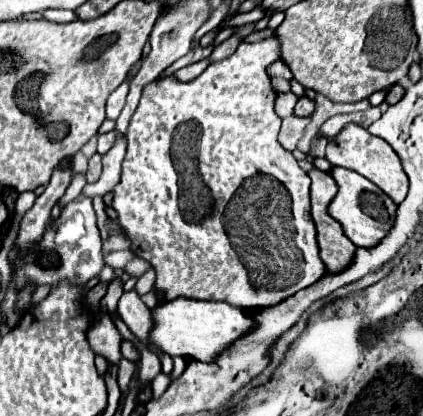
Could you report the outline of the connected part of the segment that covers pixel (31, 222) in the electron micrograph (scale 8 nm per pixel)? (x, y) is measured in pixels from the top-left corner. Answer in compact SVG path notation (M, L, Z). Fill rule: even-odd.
M54 170L46 190L36 198L34 206L24 214L16 244L30 246L32 242L36 242L36 238L40 238L40 234L44 234L44 226L50 220L50 210L66 192L70 178L72 178L72 170Z

